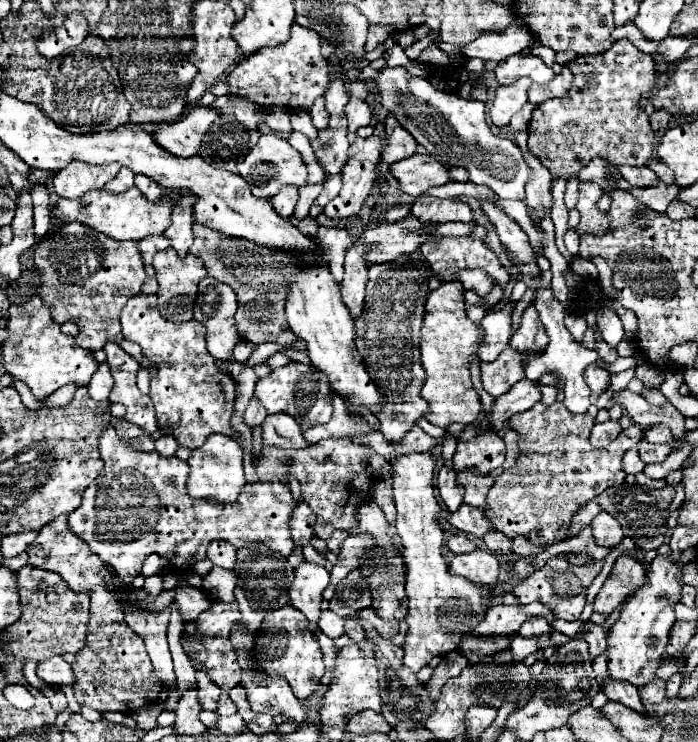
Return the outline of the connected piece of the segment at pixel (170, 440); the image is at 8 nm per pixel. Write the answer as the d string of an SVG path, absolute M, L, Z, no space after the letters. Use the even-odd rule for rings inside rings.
M160 437L156 441L156 449L154 451L158 455L162 455L162 457L172 457L176 453L176 449L178 449L178 443L174 441L174 437Z

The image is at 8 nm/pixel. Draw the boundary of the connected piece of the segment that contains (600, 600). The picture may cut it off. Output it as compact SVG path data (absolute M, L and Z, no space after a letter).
M618 557L612 567L612 573L604 581L598 597L594 599L594 611L608 619L610 613L616 611L616 607L626 597L630 597L638 587L646 583L648 583L646 571L638 561L630 557Z

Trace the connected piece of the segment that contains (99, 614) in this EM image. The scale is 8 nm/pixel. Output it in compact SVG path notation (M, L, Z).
M96 585L92 593L86 645L76 653L72 671L76 677L72 685L76 701L96 711L136 711L154 703L154 693L162 689L162 681L152 679L152 661L146 659L143 639L127 625L106 585Z

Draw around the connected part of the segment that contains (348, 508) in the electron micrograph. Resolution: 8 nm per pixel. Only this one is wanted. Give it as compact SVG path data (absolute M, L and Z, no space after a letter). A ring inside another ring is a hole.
M348 437L324 439L306 449L274 449L264 445L264 457L254 459L258 479L272 481L282 475L294 475L302 485L302 501L306 501L316 513L314 533L320 539L328 539L334 529L352 533L356 527L356 507L370 499L372 475L368 473L366 453L372 451L364 445L354 445ZM290 461L290 463L286 463Z

